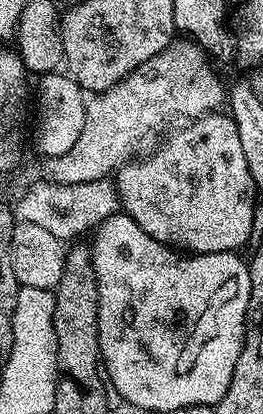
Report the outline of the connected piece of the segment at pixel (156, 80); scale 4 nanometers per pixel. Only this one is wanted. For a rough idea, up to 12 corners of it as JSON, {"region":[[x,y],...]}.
{"region":[[170,42],[86,101],[59,184],[109,178],[168,122],[227,102],[209,55]]}

